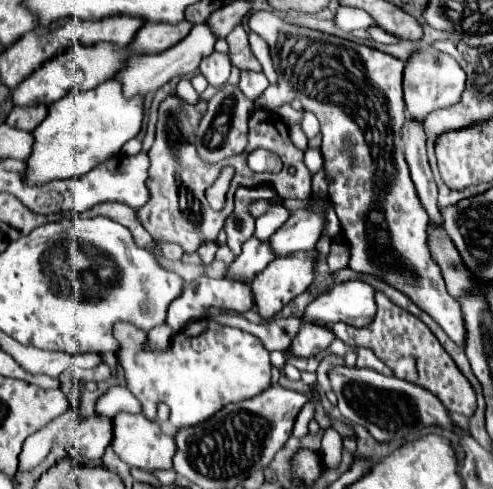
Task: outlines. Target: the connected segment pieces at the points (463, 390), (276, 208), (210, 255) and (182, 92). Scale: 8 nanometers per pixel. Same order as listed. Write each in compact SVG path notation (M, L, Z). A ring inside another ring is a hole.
M376 292L376 306L376 318L364 328L334 324L332 332L336 338L352 348L370 348L386 366L394 370L394 376L410 378L414 384L422 384L424 388L432 390L450 412L472 416L476 408L476 392L460 368L454 364L454 360L450 360L448 352L442 348L432 330L422 320L390 302L382 292Z
M280 198L276 204L272 204L268 208L268 212L264 216L256 218L256 236L258 236L258 240L262 240L262 242L268 240L288 218L290 218L290 214L284 208L282 198Z
M206 242L206 244L202 244L202 246L198 248L198 254L200 254L200 258L202 258L204 264L210 264L210 262L214 260L216 248L218 248L218 246L216 246L214 242Z
M184 78L178 82L176 94L178 94L178 98L182 98L182 100L186 100L186 102L196 102L196 100L198 100L198 92L192 88L190 80L184 80Z

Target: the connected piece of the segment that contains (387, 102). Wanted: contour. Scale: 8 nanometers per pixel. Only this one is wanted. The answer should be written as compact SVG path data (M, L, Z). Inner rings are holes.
M258 10L248 16L248 26L252 32L260 34L270 44L270 56L274 60L274 68L278 74L276 84L270 84L264 94L254 102L256 108L278 110L282 104L298 98L308 112L314 112L322 126L322 158L324 172L328 182L328 198L336 206L336 214L340 218L342 234L350 246L350 262L348 266L354 272L372 274L386 284L394 286L402 294L406 294L418 308L428 312L442 330L458 344L466 344L466 324L462 316L460 302L454 300L446 292L446 284L438 264L432 260L428 244L426 244L426 224L428 214L418 200L416 186L410 178L410 170L404 158L404 148L400 142L400 128L406 120L406 104L402 98L402 70L404 62L380 52L376 48L350 42L344 38L336 38L330 34L322 34L316 30L300 28L286 24L278 14L268 10Z

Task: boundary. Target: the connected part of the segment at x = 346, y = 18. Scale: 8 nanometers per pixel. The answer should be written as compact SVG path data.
M338 6L334 18L336 26L344 32L352 32L352 30L364 30L366 26L372 26L374 20L370 18L370 14L366 14L360 8L352 8L352 6Z

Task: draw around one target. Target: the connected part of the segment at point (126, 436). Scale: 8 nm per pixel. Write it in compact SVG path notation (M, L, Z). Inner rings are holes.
M118 412L112 422L114 422L112 448L128 466L136 466L148 472L156 468L172 468L172 456L176 452L176 444L172 436L162 432L158 422L148 420L144 414L130 414L130 412Z

